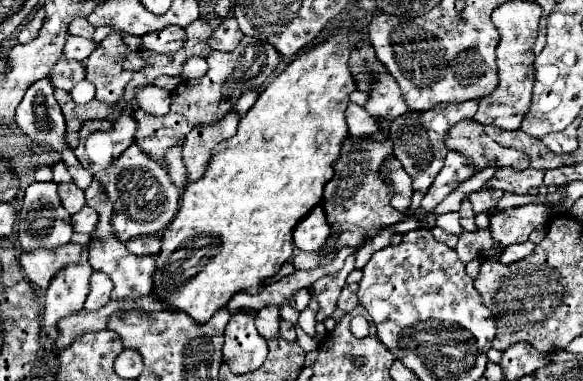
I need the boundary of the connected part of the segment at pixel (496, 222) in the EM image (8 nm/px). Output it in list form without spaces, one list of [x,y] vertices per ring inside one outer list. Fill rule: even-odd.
[[[525,205],[491,215],[489,229],[495,241],[499,241],[499,249],[505,249],[507,245],[527,241],[531,231],[539,225],[545,225],[547,219],[549,219],[547,205]]]

